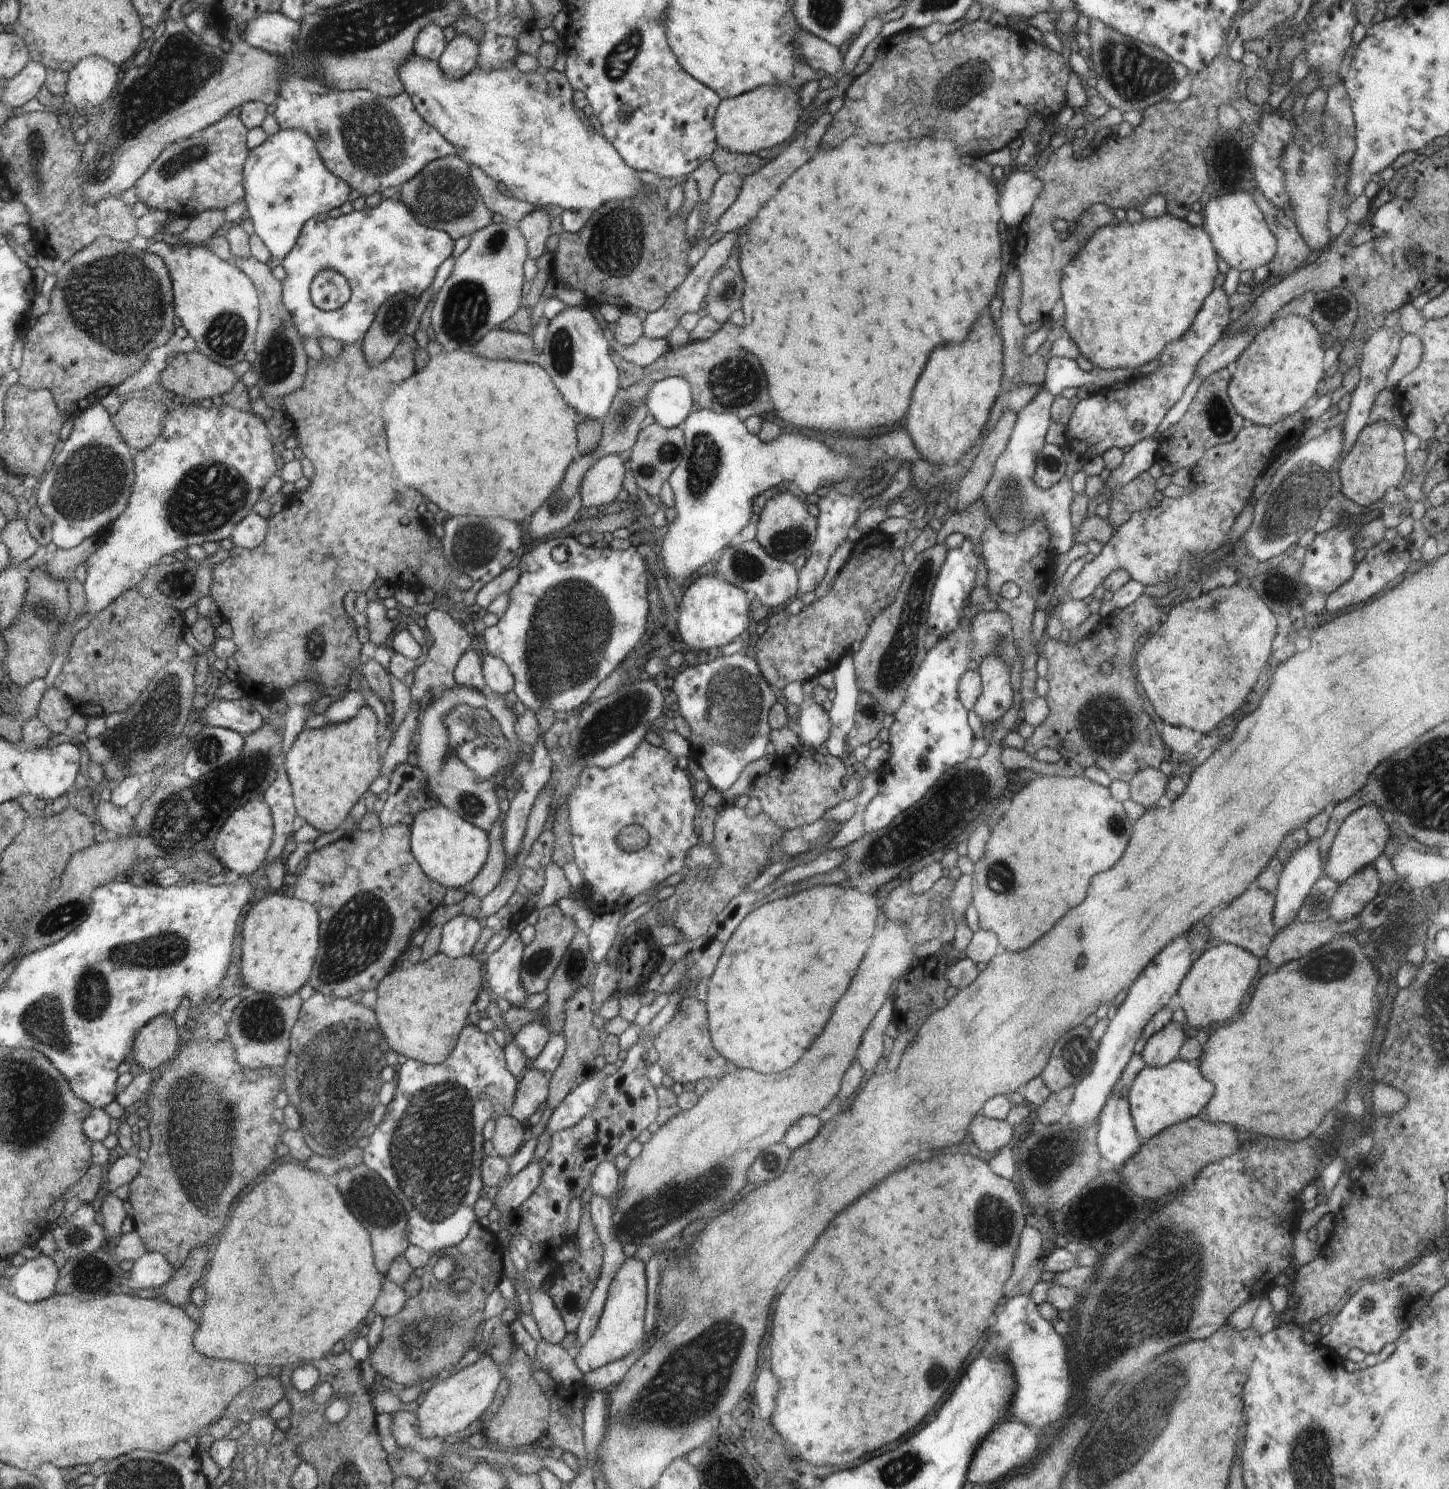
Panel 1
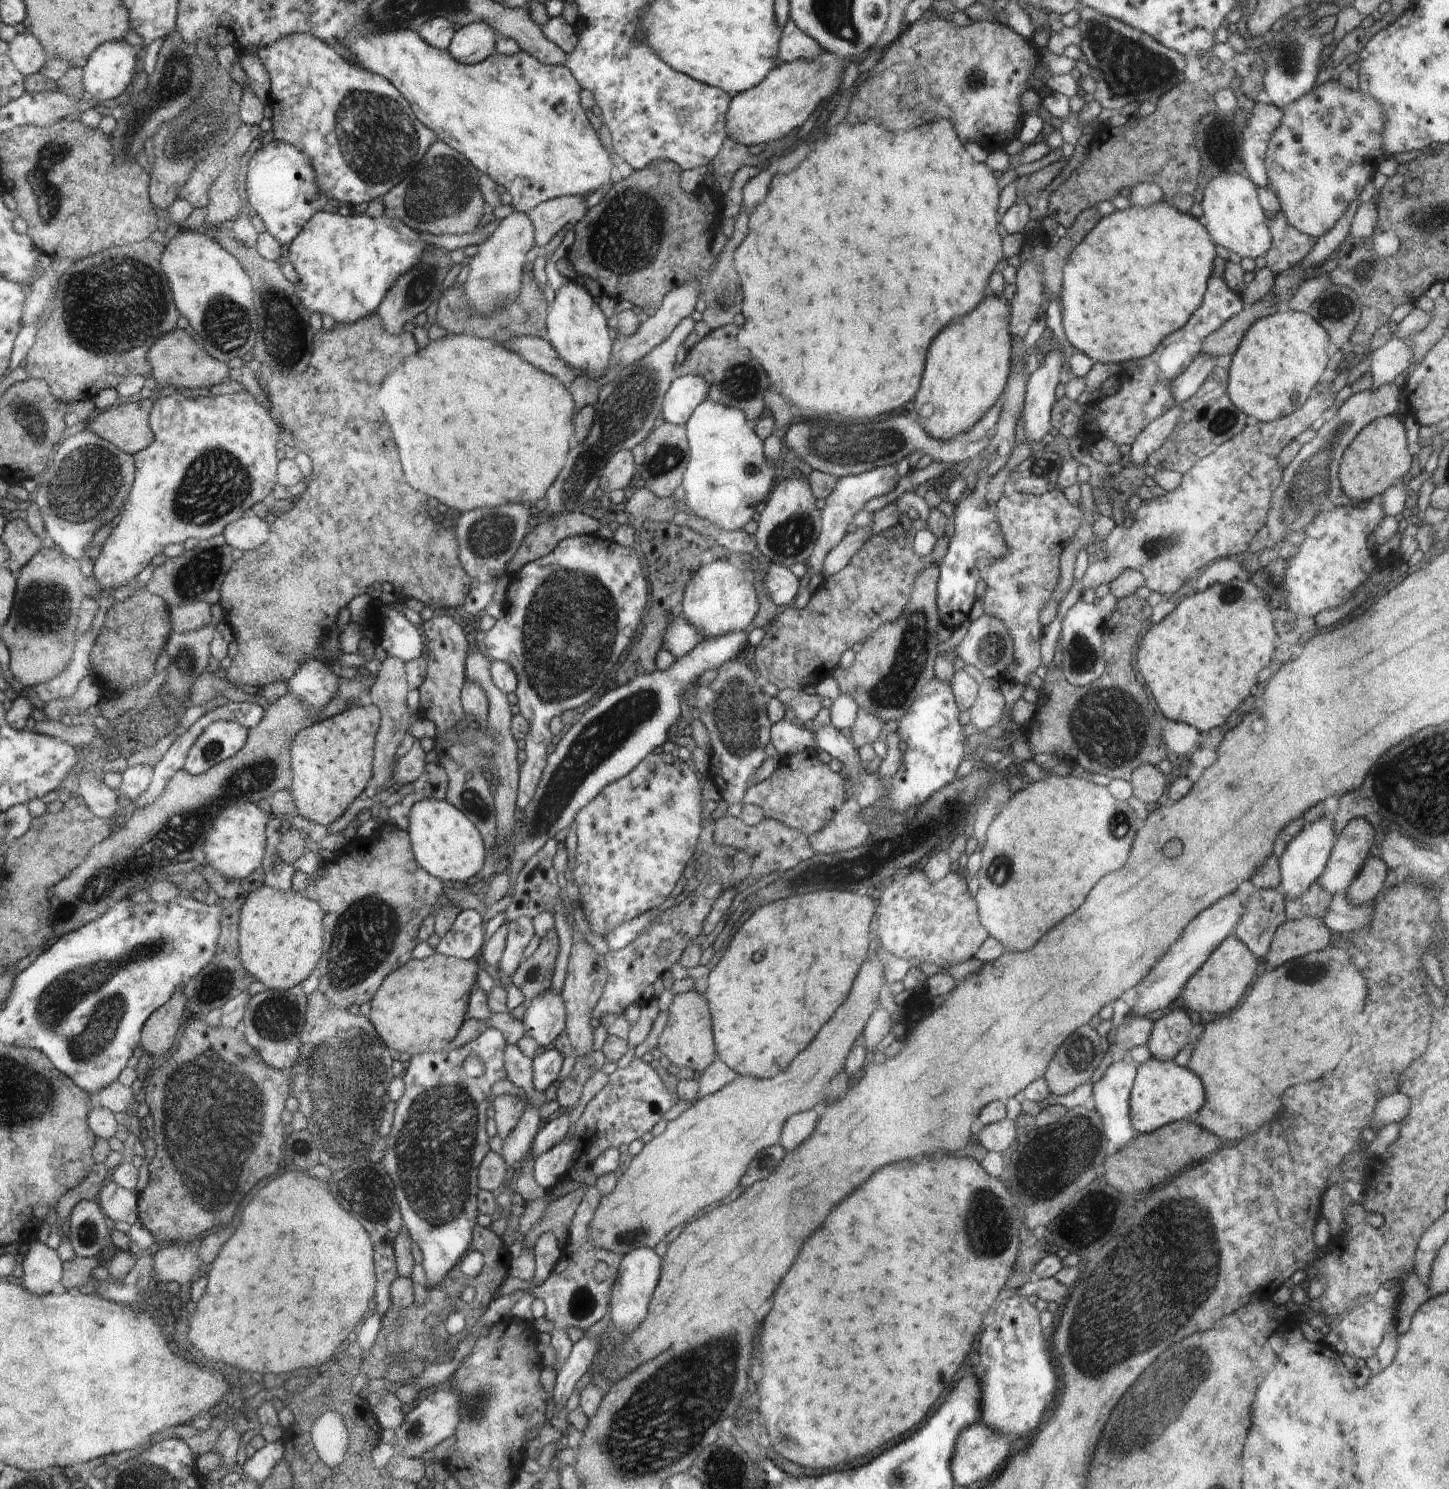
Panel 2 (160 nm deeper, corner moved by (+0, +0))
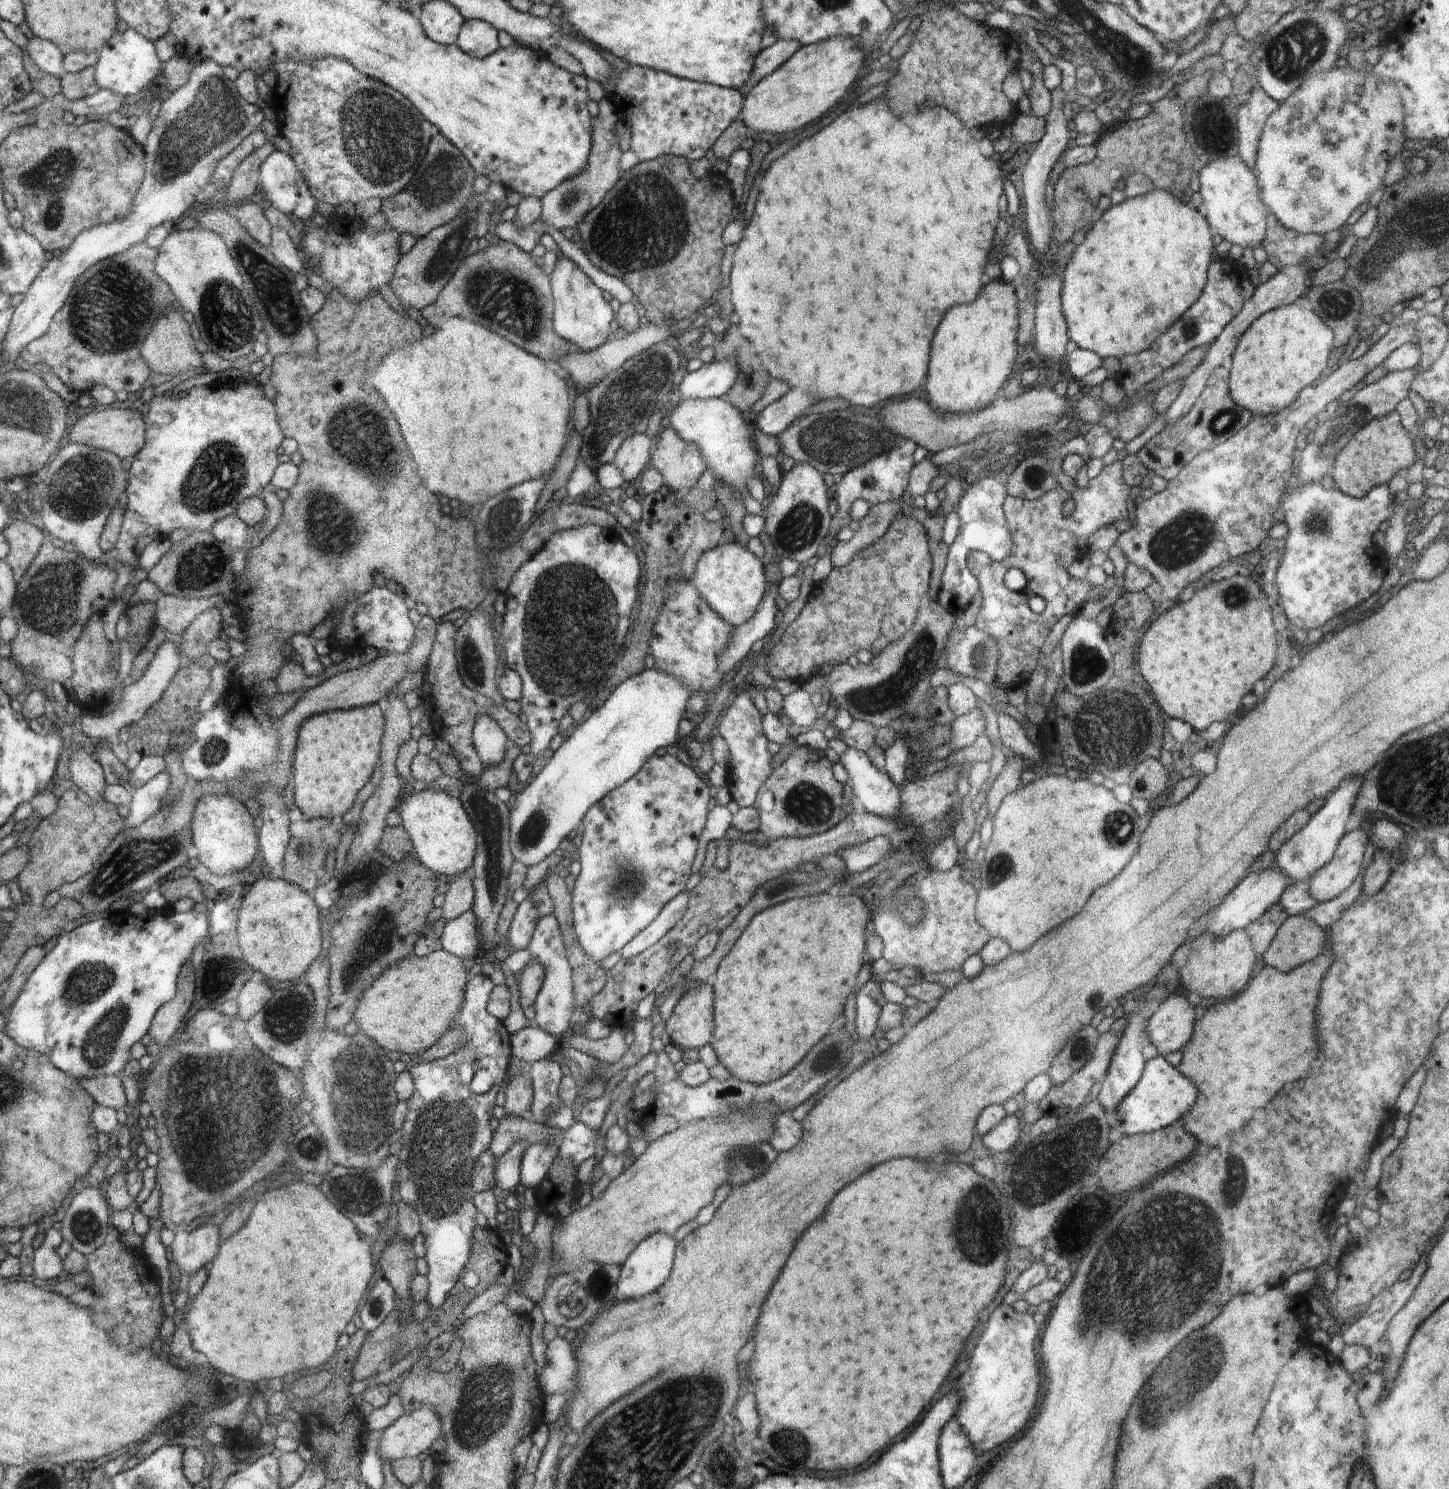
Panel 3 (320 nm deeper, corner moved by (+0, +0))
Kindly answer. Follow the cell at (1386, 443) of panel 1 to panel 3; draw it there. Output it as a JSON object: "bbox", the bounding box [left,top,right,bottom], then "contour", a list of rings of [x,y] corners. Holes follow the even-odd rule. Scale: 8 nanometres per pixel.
{"bbox":[1331,411,1417,499],"contour":[[[1398,411],[1372,419],[1354,433],[1333,462],[1331,476],[1343,493],[1361,499],[1375,486],[1387,485],[1396,473],[1404,473],[1417,459],[1417,449],[1408,431],[1402,426]]]}

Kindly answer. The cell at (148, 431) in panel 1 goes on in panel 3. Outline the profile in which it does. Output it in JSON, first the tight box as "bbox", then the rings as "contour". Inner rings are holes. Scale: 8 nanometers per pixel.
{"bbox":[67,408,147,460],"contour":[[[113,408],[97,410],[82,416],[73,418],[70,427],[70,436],[67,443],[76,443],[79,445],[88,445],[97,449],[114,453],[123,459],[131,460],[138,451],[145,446],[145,432],[147,424],[142,418],[142,414],[137,410],[116,410]]]}

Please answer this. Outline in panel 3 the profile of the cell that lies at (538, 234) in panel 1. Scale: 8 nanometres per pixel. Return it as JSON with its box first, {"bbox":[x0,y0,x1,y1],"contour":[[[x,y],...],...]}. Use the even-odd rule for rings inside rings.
{"bbox":[541,97,623,230],"contour":[[[602,97],[599,102],[599,113],[595,117],[597,120],[593,136],[592,152],[590,152],[588,167],[581,174],[571,176],[562,182],[560,186],[548,192],[541,199],[541,217],[543,221],[558,230],[572,228],[580,220],[584,219],[593,207],[597,207],[601,200],[616,186],[621,178],[619,165],[620,156],[623,154],[618,146],[618,137],[615,133],[616,122],[620,119],[616,106],[608,97]]]}

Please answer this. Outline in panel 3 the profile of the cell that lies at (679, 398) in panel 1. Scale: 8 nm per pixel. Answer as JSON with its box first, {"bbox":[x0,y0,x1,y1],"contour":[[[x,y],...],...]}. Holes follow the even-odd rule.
{"bbox":[679,356,740,399],"contour":[[[733,356],[713,359],[704,363],[699,370],[686,372],[679,384],[682,399],[722,398],[732,388],[740,369]]]}

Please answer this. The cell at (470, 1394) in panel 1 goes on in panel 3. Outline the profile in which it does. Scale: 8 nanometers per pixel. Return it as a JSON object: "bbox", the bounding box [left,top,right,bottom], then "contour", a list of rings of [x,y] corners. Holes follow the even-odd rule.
{"bbox":[378,1409,441,1462],"contour":[[[414,1409],[397,1418],[378,1441],[378,1454],[384,1462],[414,1458],[441,1434],[441,1418],[432,1409]]]}

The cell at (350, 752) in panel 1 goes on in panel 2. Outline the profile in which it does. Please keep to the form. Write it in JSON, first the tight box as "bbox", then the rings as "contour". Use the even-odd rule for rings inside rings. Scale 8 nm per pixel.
{"bbox":[290,702,381,827],"contour":[[[363,702],[358,707],[350,706],[329,719],[314,723],[297,732],[292,744],[293,784],[290,788],[297,808],[296,814],[328,827],[346,812],[348,804],[356,796],[360,797],[372,778],[372,750],[375,750],[374,734],[379,731],[378,726],[381,726],[378,707]]]}

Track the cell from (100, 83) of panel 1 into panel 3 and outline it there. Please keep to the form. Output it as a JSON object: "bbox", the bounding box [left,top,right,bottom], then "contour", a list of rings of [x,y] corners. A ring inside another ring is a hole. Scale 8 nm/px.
{"bbox":[95,29,163,97],"contour":[[[127,29],[124,32],[119,32],[114,35],[108,43],[98,53],[99,59],[95,64],[95,79],[100,89],[108,89],[113,93],[121,94],[122,96],[130,97],[135,95],[138,91],[149,86],[158,77],[162,76],[163,62],[158,59],[156,55],[156,48],[154,47],[154,41],[147,39],[142,33],[136,32],[132,29]]]}

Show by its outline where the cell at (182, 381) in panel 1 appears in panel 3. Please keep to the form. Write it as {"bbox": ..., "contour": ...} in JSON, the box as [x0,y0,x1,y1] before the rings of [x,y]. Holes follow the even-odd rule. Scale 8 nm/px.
{"bbox":[141,307,200,374],"contour":[[[179,307],[170,311],[168,316],[162,315],[149,332],[141,352],[155,374],[183,374],[200,366],[200,354],[194,348],[194,340],[190,334],[190,324],[182,318]]]}

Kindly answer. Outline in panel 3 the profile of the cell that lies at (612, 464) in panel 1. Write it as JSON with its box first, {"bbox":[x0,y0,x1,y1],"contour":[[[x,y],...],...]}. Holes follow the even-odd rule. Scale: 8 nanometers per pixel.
{"bbox":[614,432,655,484],"contour":[[[634,432],[618,447],[614,463],[622,471],[626,484],[649,466],[655,438],[644,432]]]}

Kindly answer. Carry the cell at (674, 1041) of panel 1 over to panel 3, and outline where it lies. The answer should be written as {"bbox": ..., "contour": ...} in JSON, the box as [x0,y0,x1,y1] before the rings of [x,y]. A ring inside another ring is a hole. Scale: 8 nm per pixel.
{"bbox":[664,982,714,1050],"contour":[[[710,982],[700,983],[681,996],[664,1026],[674,1046],[682,1050],[699,1050],[712,1042],[712,1002],[714,992]]]}

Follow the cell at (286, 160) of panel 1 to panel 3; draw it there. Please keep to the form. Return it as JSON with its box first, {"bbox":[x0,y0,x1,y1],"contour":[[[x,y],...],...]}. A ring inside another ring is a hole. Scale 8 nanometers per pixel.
{"bbox":[261,151,316,223],"contour":[[[272,151],[261,166],[261,185],[272,206],[306,223],[316,202],[296,161],[288,153]]]}

